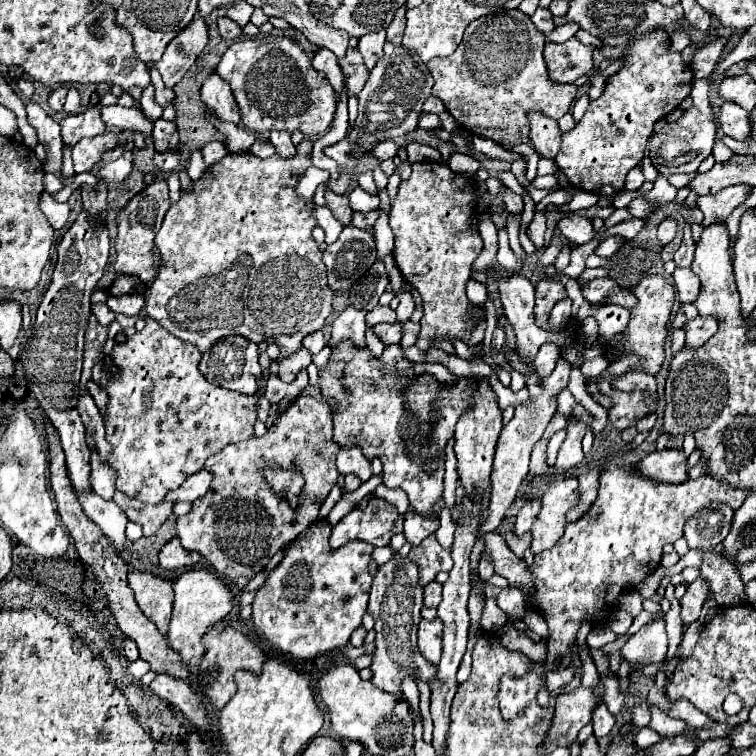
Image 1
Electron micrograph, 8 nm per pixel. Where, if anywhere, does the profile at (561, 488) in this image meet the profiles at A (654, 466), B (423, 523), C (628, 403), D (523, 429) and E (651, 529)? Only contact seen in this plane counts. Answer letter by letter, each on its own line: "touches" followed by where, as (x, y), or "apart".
A: apart
B: apart
C: apart
D: apart
E: touches (555, 542)

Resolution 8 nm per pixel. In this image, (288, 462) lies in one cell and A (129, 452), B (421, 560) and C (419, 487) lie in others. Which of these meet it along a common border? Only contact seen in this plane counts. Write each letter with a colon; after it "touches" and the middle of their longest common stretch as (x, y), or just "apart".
A: touches (225, 447)
B: apart
C: touches (332, 433)

